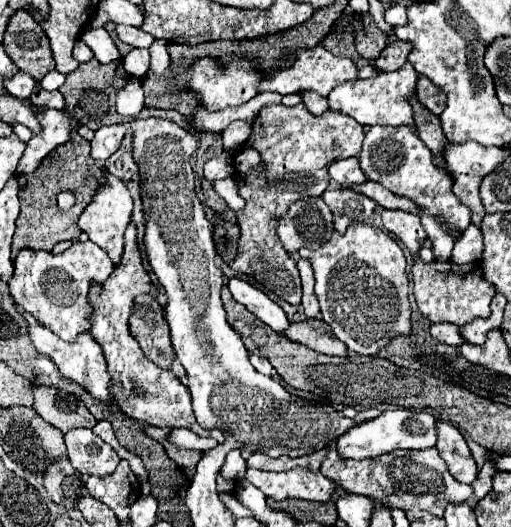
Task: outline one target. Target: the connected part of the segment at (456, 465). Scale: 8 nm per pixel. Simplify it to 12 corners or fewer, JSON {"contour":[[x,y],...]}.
{"contour":[[437,421],[441,459],[457,481],[471,485],[477,467],[455,425]]}

